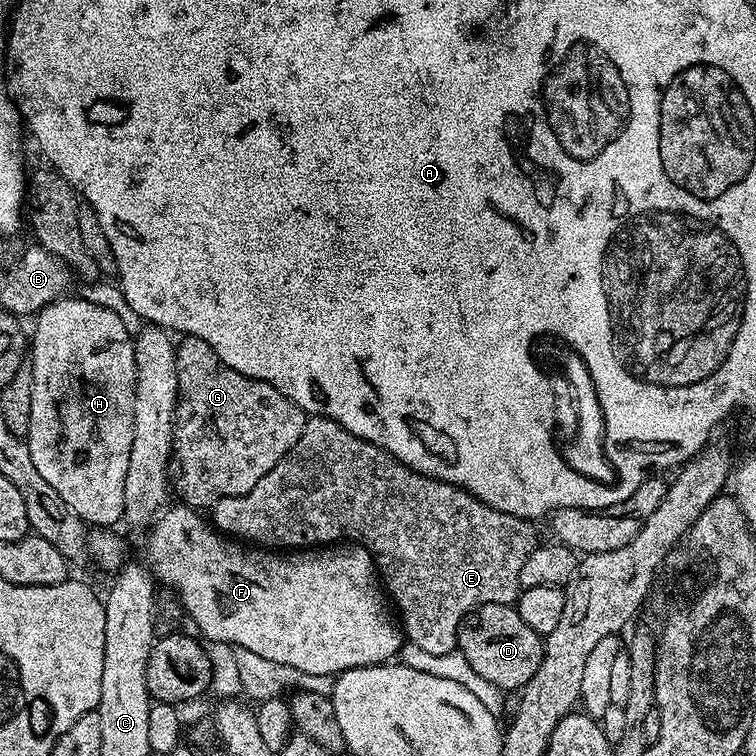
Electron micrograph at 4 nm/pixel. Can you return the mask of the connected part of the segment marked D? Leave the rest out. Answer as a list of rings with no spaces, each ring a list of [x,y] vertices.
[[[481,604],[464,617],[456,639],[458,651],[474,666],[474,671],[508,694],[525,688],[534,678],[542,666],[544,646],[545,641],[522,622],[522,614],[511,604]]]

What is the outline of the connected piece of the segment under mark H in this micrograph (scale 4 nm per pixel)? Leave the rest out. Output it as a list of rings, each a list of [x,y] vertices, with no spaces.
[[[61,298],[55,300],[53,304],[48,304],[42,311],[35,313],[36,329],[30,332],[30,363],[32,365],[32,393],[30,394],[30,426],[28,427],[28,435],[26,443],[30,450],[30,458],[34,460],[34,467],[38,470],[38,474],[42,474],[42,478],[46,478],[46,482],[50,482],[50,486],[54,486],[54,490],[58,490],[58,498],[62,498],[62,502],[66,502],[66,506],[70,506],[70,510],[74,510],[74,514],[78,514],[78,518],[83,520],[88,526],[116,526],[112,524],[121,523],[124,515],[124,491],[126,490],[126,466],[130,466],[130,446],[134,446],[134,398],[136,397],[136,363],[134,362],[134,336],[127,326],[123,324],[120,312],[117,309],[103,308],[100,304],[95,304],[92,300],[68,300],[69,298]]]

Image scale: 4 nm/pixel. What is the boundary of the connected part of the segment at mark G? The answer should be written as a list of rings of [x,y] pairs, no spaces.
[[[184,336],[176,344],[176,369],[178,370],[178,394],[176,418],[172,421],[172,462],[174,488],[180,491],[185,505],[197,510],[211,509],[222,498],[244,496],[292,449],[294,442],[302,438],[306,413],[286,394],[272,384],[238,374],[228,368],[214,350],[202,338]]]

